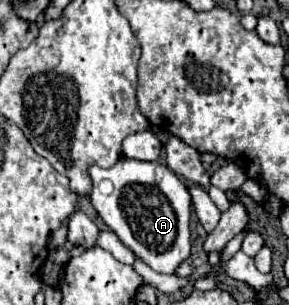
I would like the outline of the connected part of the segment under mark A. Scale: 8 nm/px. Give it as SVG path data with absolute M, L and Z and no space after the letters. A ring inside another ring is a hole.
M127 157L119 159L109 169L93 165L89 173L93 179L91 203L105 225L115 231L143 263L159 273L173 273L191 253L191 195L185 183L169 167L157 161L149 163Z

